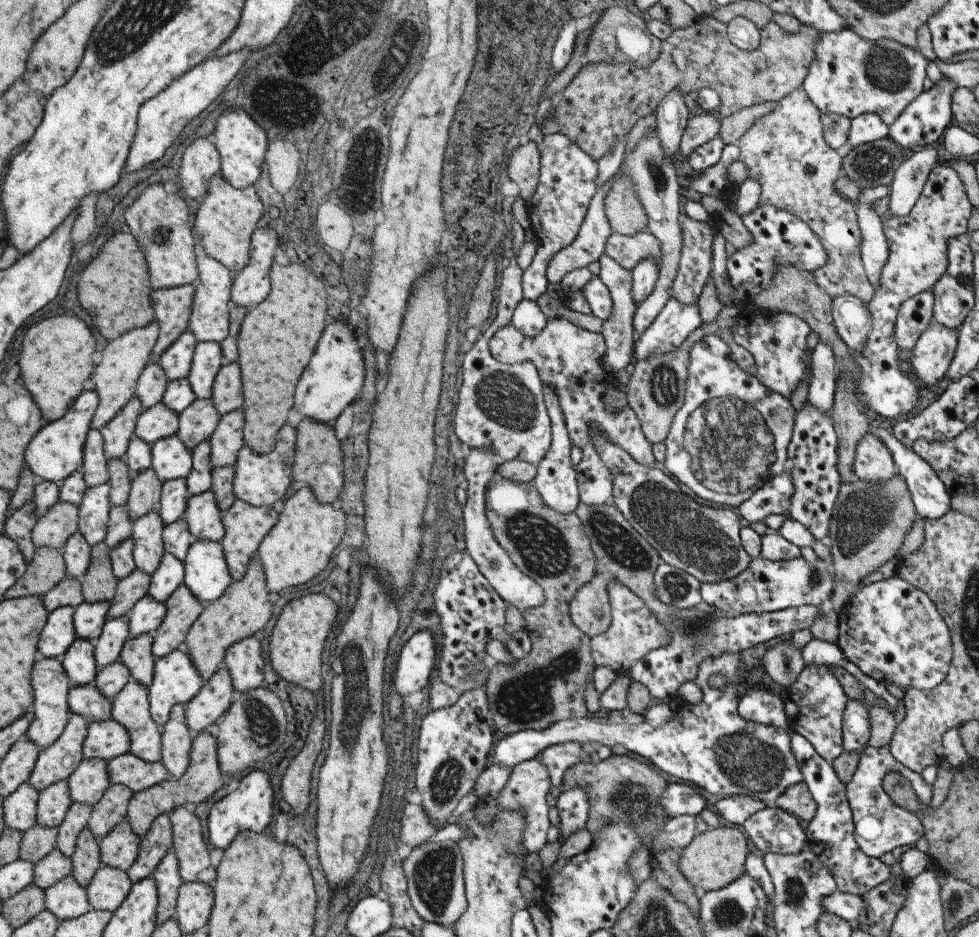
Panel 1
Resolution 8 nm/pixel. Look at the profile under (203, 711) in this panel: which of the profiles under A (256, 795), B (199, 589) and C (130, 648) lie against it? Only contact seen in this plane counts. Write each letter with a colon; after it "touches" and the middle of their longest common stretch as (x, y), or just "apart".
A: apart
B: apart
C: apart

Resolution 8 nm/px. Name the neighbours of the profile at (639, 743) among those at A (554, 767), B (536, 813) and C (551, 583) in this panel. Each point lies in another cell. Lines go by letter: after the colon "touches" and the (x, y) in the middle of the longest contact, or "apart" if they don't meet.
A: touches (572, 741)
B: touches (521, 760)
C: touches (549, 725)

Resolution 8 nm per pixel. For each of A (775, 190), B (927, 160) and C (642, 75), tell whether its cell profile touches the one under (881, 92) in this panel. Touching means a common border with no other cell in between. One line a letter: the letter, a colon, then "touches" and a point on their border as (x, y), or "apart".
A: touches (810, 100)
B: apart
C: touches (810, 61)

